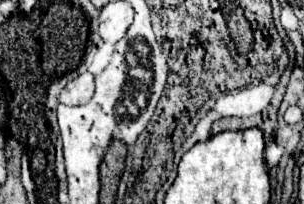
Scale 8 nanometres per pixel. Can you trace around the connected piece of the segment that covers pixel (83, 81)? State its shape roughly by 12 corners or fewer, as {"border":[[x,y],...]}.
{"border":[[81,73],[59,95],[63,105],[83,105],[93,97],[91,73]]}

